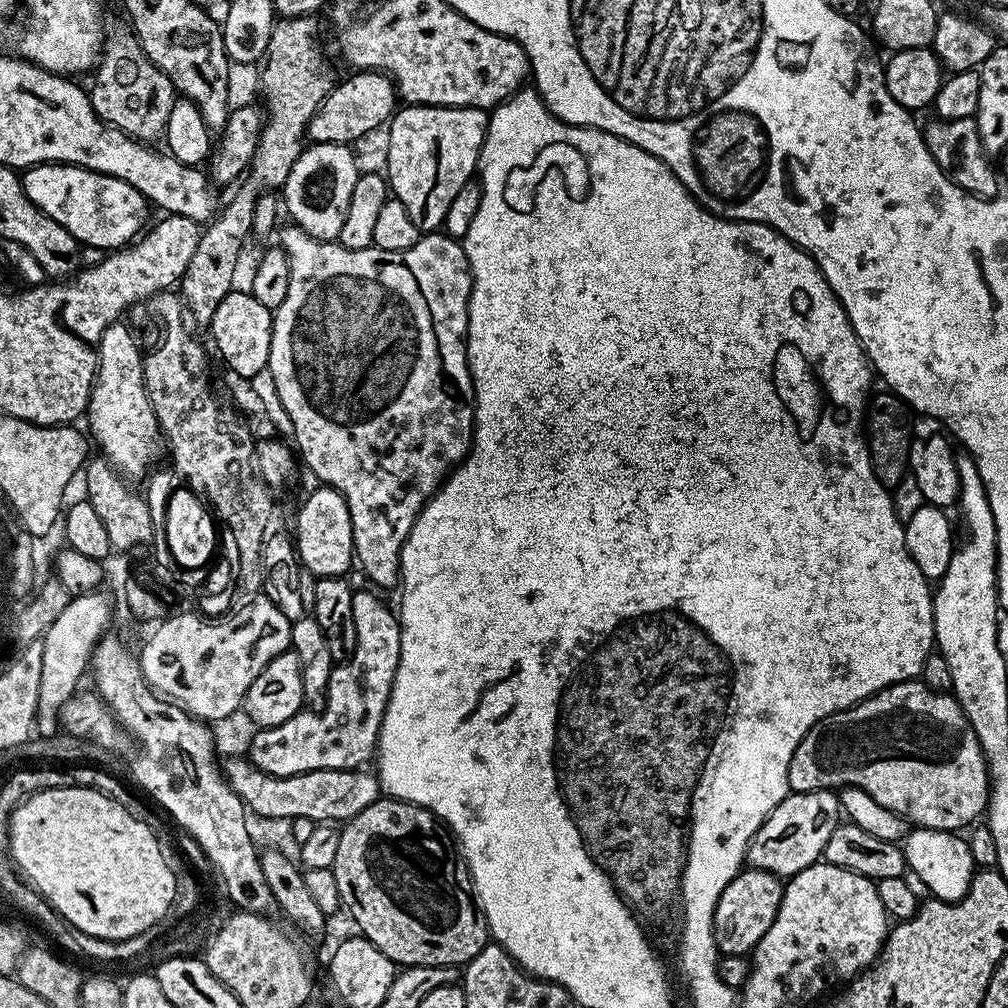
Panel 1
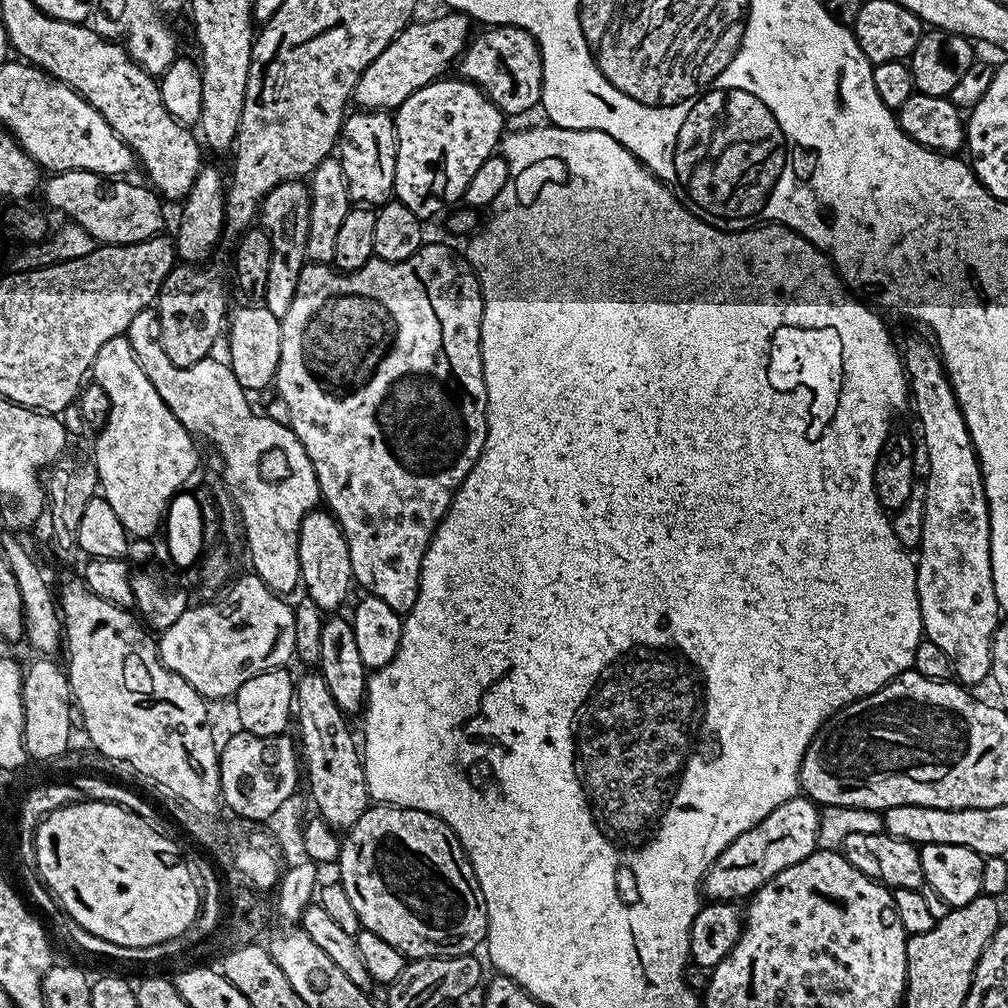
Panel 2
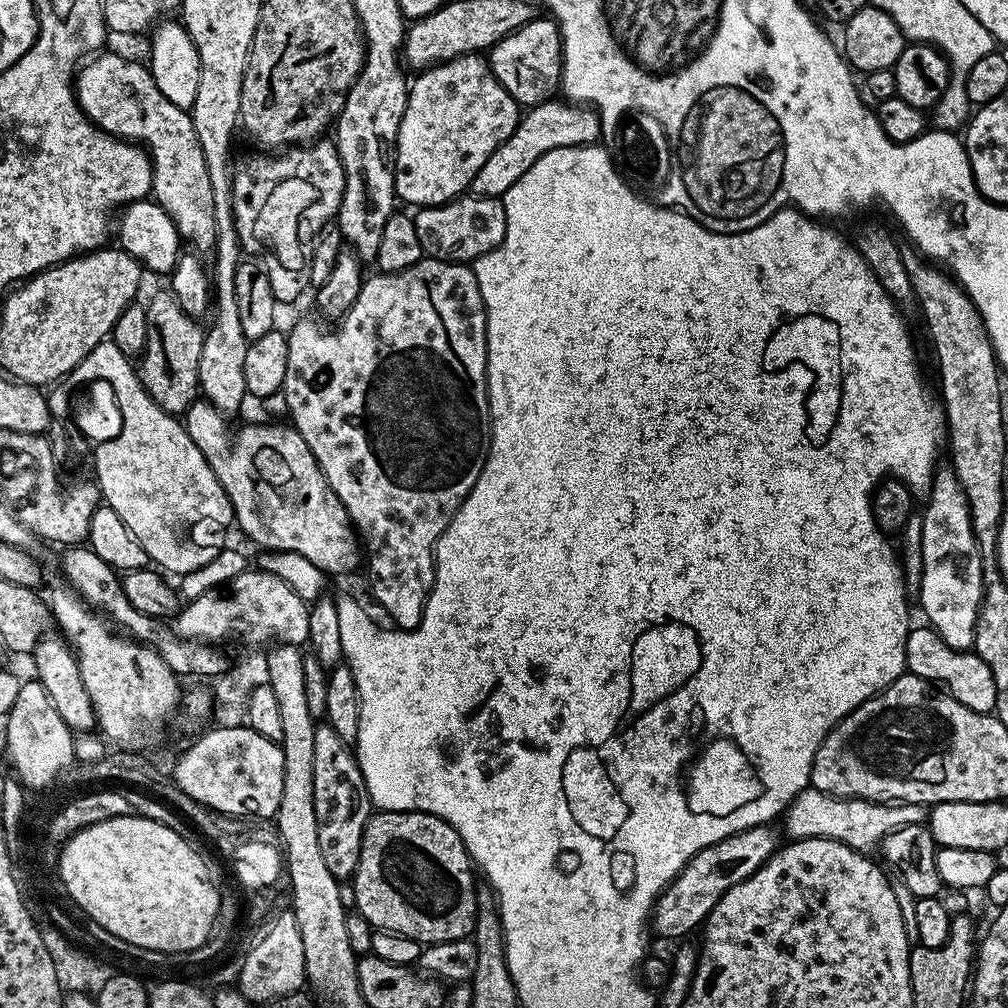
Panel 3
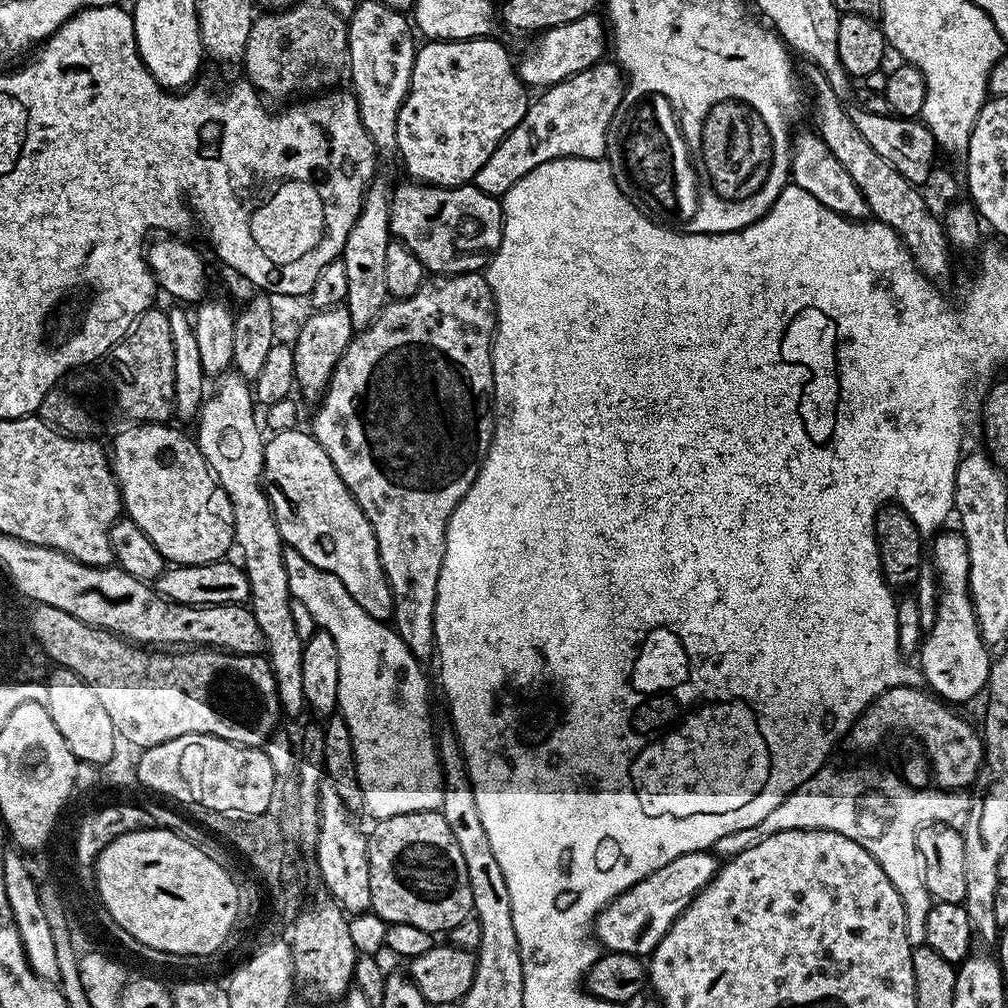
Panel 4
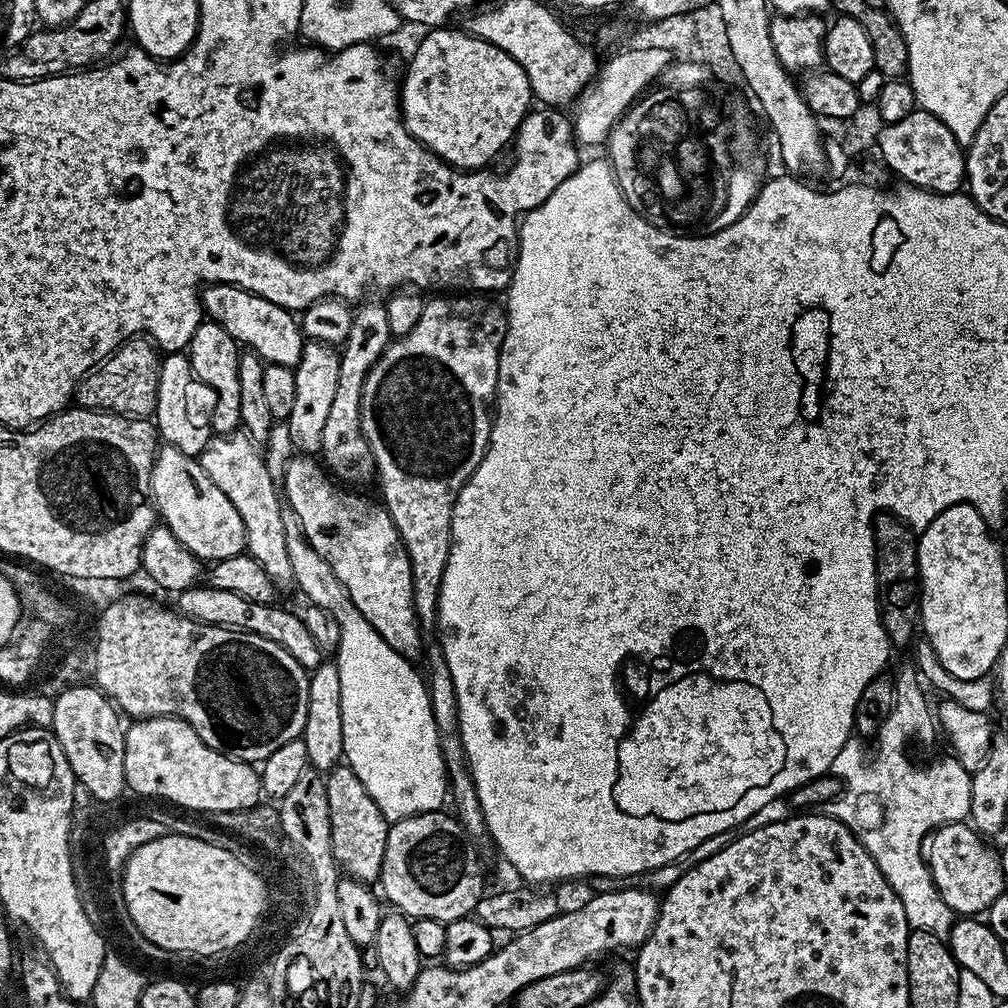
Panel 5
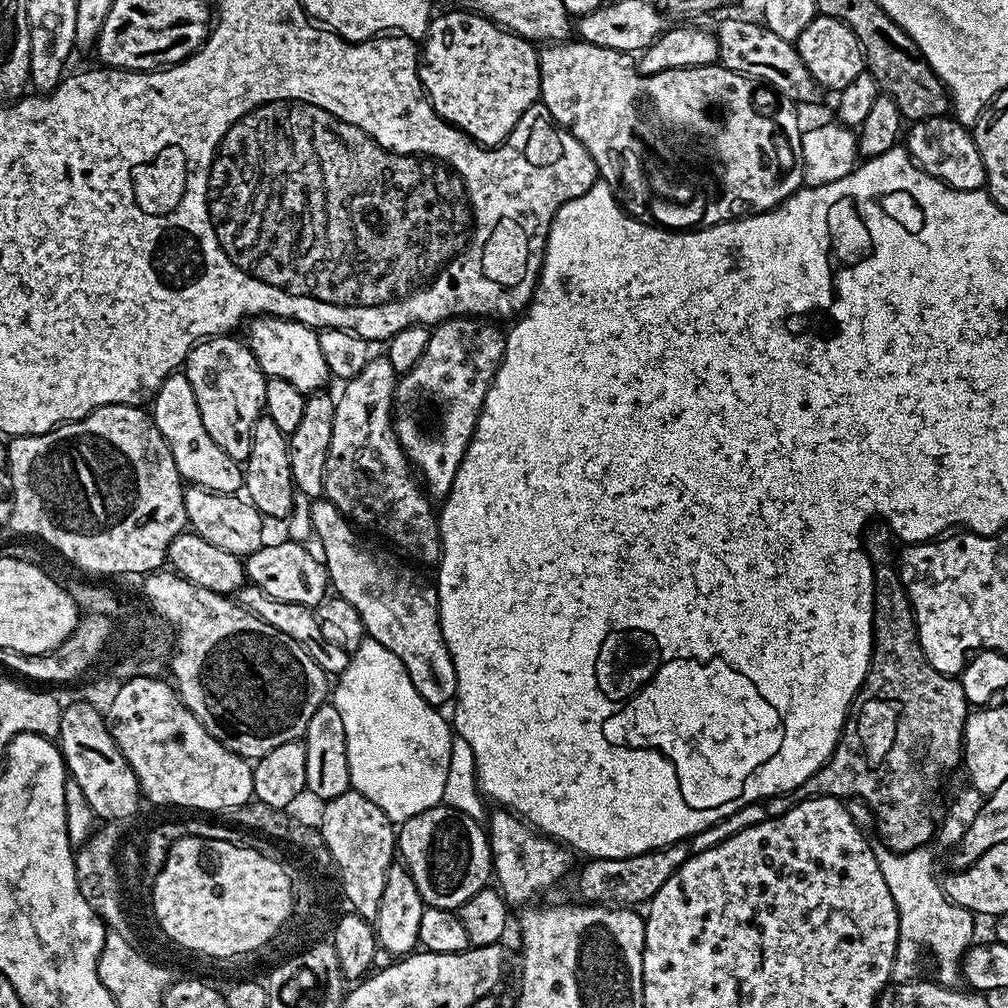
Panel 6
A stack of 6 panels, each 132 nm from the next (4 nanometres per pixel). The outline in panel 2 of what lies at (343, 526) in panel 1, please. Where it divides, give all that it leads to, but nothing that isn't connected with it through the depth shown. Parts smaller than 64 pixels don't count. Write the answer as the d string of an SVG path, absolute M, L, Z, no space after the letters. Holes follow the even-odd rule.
M313 510L306 514L300 527L298 550L296 556L300 560L300 578L305 588L307 599L313 600L320 607L321 613L332 614L354 588L352 567L350 566L350 550L340 529L340 523L327 510Z

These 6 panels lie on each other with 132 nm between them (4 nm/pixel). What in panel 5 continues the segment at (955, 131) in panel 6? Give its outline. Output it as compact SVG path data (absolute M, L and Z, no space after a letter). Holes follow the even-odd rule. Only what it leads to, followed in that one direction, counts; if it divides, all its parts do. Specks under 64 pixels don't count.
M917 110L906 114L898 125L898 130L884 130L878 143L879 159L893 177L901 176L905 185L924 188L928 192L956 194L961 191L966 180L965 149L946 130L946 126L934 114Z

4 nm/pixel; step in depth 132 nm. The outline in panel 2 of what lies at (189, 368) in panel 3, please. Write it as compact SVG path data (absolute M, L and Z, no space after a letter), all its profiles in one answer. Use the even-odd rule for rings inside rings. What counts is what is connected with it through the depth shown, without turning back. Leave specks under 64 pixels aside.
M181 263L173 267L171 274L160 285L158 311L162 322L162 346L166 350L166 358L180 368L190 368L207 361L216 339L219 336L221 339L226 328L230 307L224 284L206 269L204 266Z

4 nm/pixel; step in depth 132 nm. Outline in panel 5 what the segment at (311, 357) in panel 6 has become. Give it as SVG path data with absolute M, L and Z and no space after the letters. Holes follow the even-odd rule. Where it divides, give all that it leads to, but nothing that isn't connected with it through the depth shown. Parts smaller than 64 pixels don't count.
M210 284L202 292L202 312L211 323L221 324L237 345L243 346L249 353L257 354L262 361L290 369L295 369L299 364L306 337L301 332L297 317L289 309L247 292L245 288L238 288L235 284Z

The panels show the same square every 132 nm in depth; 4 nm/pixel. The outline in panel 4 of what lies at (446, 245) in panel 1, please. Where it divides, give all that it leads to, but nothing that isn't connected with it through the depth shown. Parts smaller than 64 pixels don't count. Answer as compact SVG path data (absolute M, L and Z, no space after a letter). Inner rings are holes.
M463 272L457 276L433 275L425 279L424 284L409 300L393 299L384 305L378 318L368 328L357 331L348 349L340 355L335 370L328 383L328 390L319 401L320 409L312 420L310 431L316 440L330 454L330 462L334 462L334 470L346 482L350 494L362 506L366 518L372 524L372 529L378 542L378 554L382 562L382 570L388 579L392 591L392 619L394 631L402 638L402 642L410 650L415 660L427 662L436 656L436 599L438 598L438 578L442 574L442 558L446 550L446 526L450 522L450 514L462 502L466 490L478 478L480 461L486 458L490 450L492 432L496 428L494 419L494 378L492 377L492 337L496 334L496 303L494 294L488 285L487 275L480 272Z

